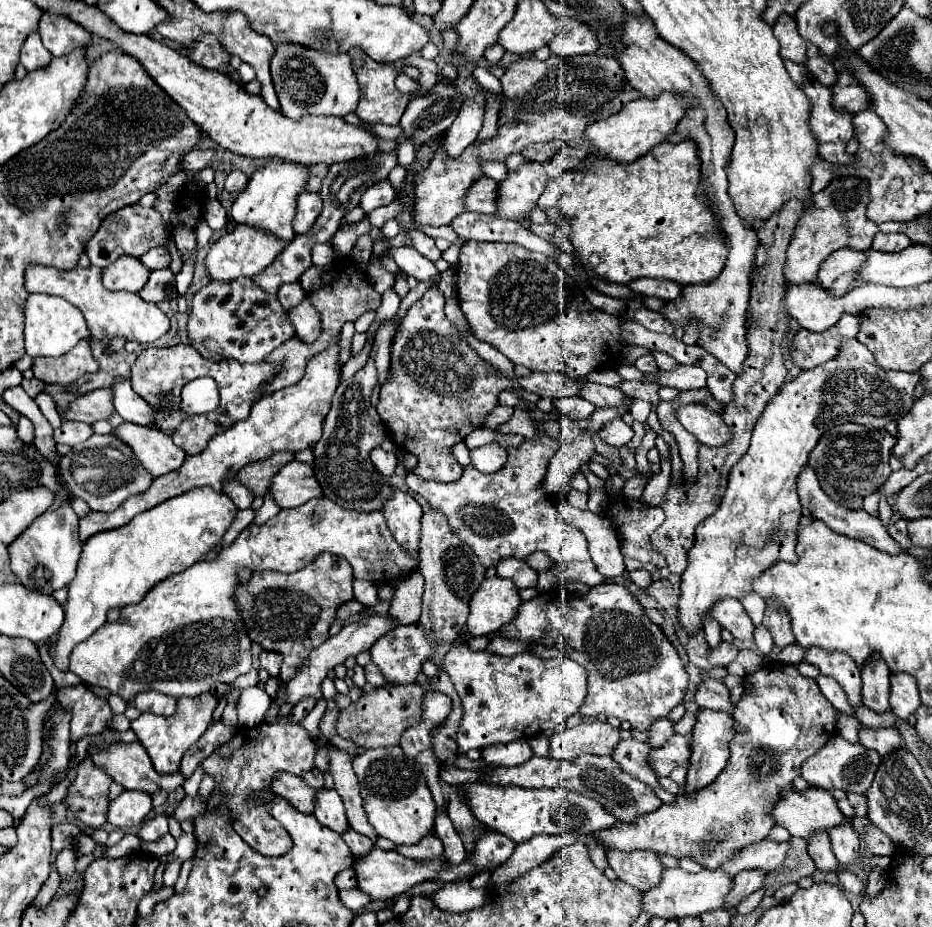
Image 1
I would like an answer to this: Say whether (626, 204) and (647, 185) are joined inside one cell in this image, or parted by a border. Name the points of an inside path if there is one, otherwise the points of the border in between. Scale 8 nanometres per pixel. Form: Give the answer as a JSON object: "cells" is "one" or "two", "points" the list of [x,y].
{"cells":"one","points":[[634,192]]}

